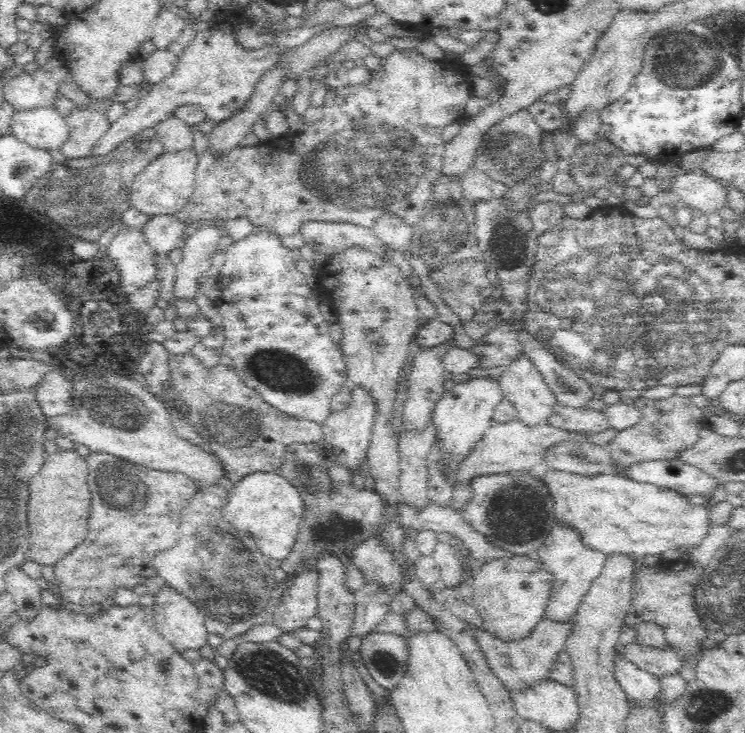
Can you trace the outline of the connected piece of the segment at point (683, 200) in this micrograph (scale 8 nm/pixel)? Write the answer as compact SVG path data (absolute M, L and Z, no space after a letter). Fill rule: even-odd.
M685 171L670 178L667 190L674 195L676 203L693 209L701 210L703 213L714 213L726 204L723 182L718 181L703 171Z

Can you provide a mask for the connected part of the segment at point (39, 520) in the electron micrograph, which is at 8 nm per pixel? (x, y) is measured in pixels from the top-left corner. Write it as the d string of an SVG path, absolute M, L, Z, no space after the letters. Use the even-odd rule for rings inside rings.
M74 449L56 451L46 455L44 464L36 478L28 484L28 524L30 524L30 548L24 556L41 565L53 565L72 552L86 538L86 522L90 512L90 488L86 484L88 476L87 460Z

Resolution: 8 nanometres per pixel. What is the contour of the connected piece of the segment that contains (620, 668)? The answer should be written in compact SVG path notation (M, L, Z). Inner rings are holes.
M620 645L615 648L614 660L612 661L614 661L614 677L626 691L631 706L652 704L650 700L656 698L661 690L658 677L628 660L625 654L621 653Z

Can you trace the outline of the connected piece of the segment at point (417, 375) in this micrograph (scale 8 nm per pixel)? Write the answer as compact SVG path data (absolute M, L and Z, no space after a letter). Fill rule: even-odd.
M450 343L445 345L433 346L432 348L426 348L422 353L418 353L415 358L415 363L412 372L409 374L409 381L407 384L408 398L404 403L404 416L405 416L405 428L422 428L426 424L426 420L430 418L430 412L435 409L436 403L440 400L440 396L446 390L442 387L443 384L443 371L442 365L440 365L440 354L444 352L446 346L450 346Z

